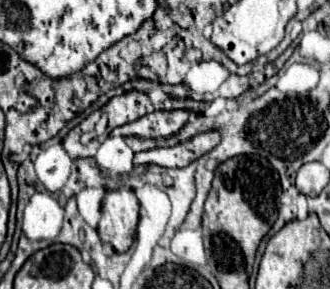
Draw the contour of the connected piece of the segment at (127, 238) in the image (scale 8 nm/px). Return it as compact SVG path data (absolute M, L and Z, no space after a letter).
M131 188L107 190L101 208L101 220L97 226L99 238L115 248L115 252L125 252L135 240L139 220L139 200Z

